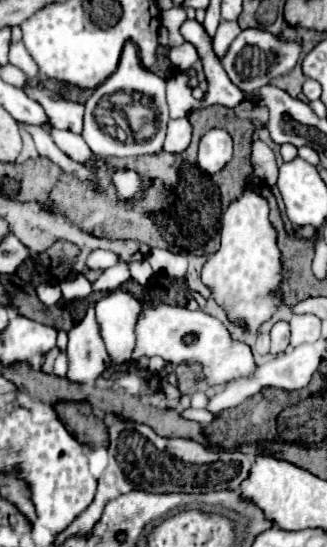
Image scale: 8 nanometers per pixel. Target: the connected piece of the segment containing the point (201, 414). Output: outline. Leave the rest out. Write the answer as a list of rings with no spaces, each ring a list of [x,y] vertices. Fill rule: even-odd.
[[[179,406],[176,410],[182,417],[194,420],[204,427],[210,424],[216,417],[216,414],[209,412],[206,408],[194,408],[192,406],[188,410],[181,410]]]

